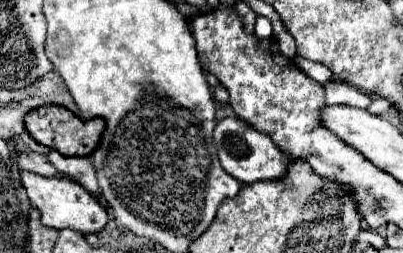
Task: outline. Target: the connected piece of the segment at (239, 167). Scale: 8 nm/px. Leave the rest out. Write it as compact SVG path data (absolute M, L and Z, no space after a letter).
M225 118L219 120L215 126L215 146L219 150L219 158L221 158L221 166L235 176L237 180L245 182L245 184L253 184L253 182L261 182L261 180L283 180L285 172L289 168L289 156L283 154L273 140L263 134L253 130L251 126L243 124L243 120L239 118Z

